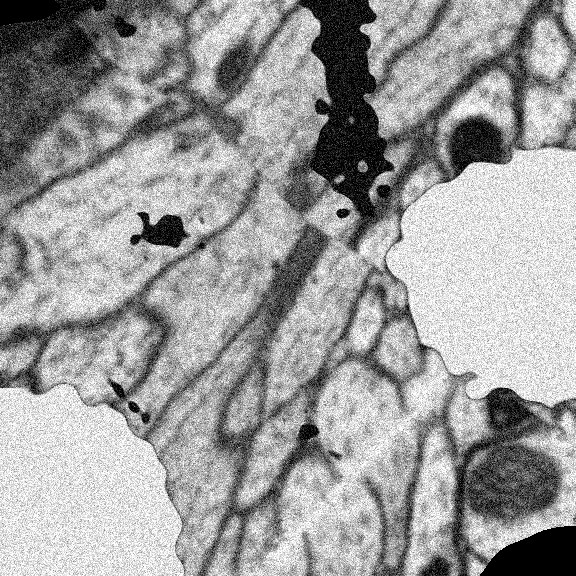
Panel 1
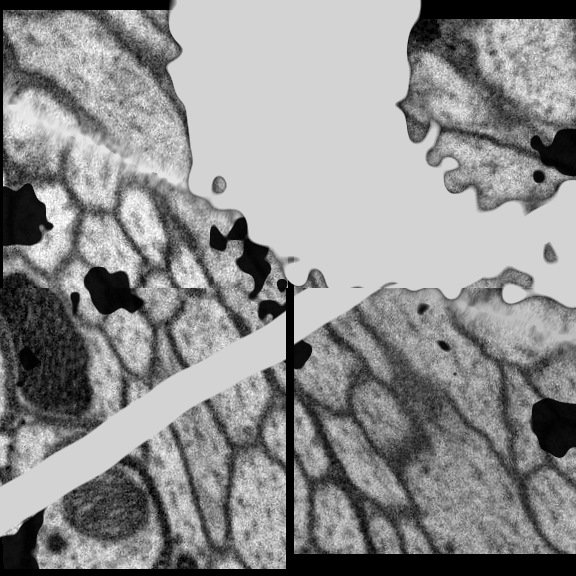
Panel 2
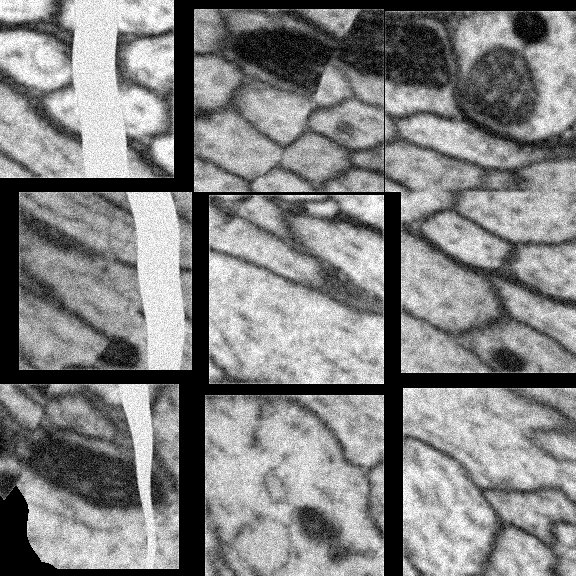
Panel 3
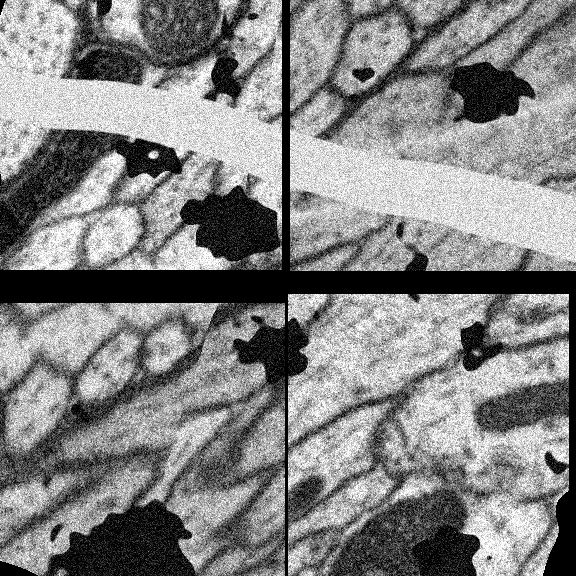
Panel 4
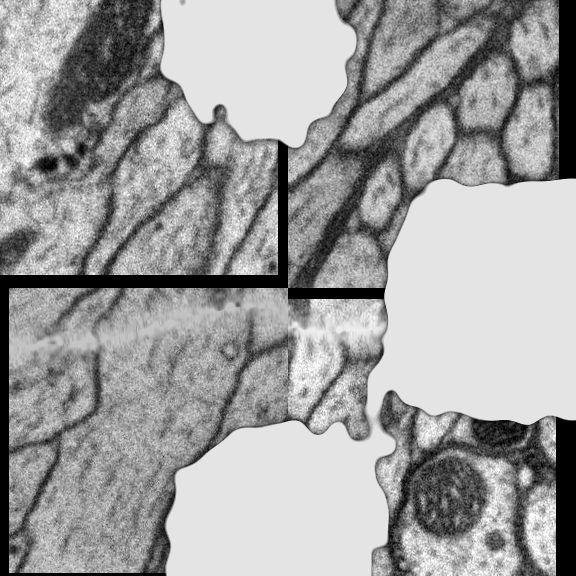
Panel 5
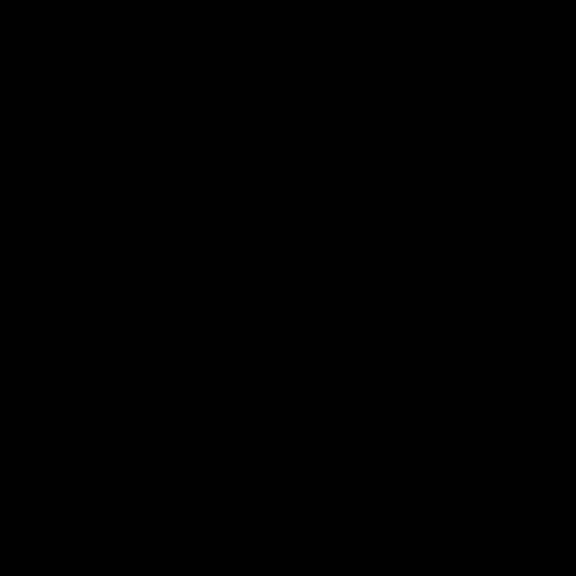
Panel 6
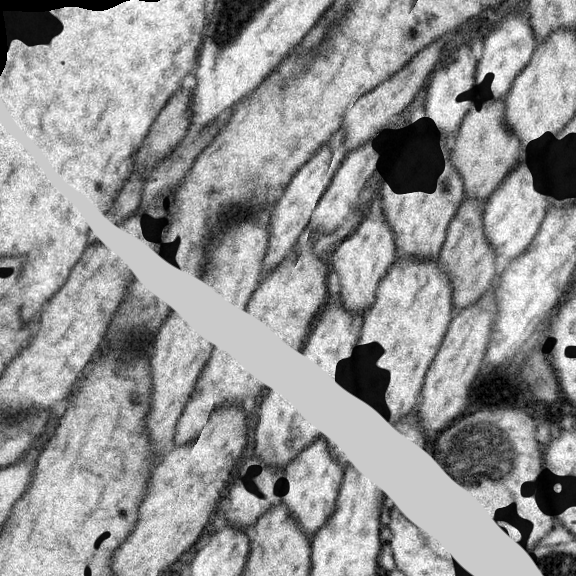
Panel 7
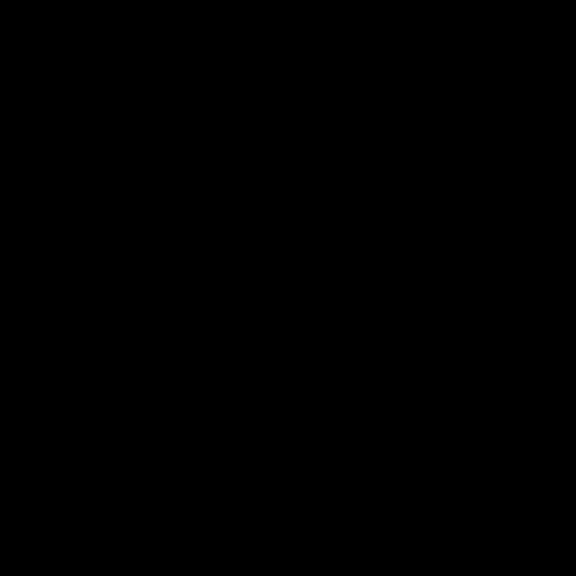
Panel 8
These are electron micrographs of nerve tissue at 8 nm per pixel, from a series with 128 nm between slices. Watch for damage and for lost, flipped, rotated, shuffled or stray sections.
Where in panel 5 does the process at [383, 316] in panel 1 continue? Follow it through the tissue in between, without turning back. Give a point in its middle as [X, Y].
[381, 193]

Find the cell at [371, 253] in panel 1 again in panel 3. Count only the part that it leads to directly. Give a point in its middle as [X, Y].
[207, 184]

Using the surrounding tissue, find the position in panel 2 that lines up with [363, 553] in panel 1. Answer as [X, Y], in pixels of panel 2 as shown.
[259, 558]

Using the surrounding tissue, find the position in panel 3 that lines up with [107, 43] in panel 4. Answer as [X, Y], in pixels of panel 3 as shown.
[447, 39]

